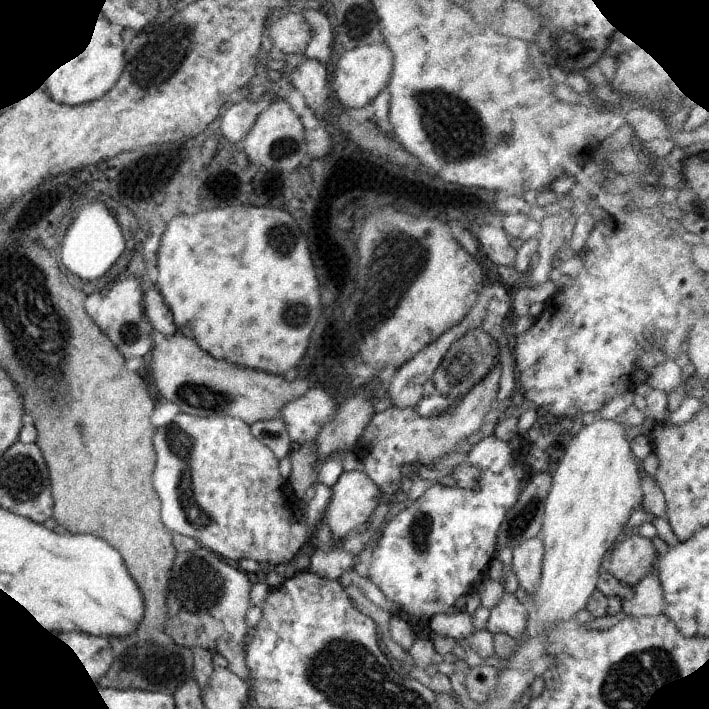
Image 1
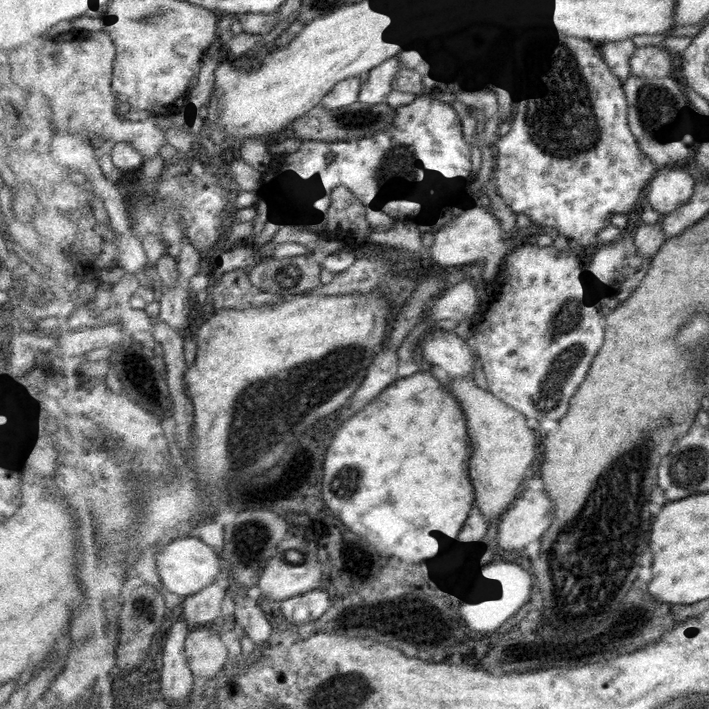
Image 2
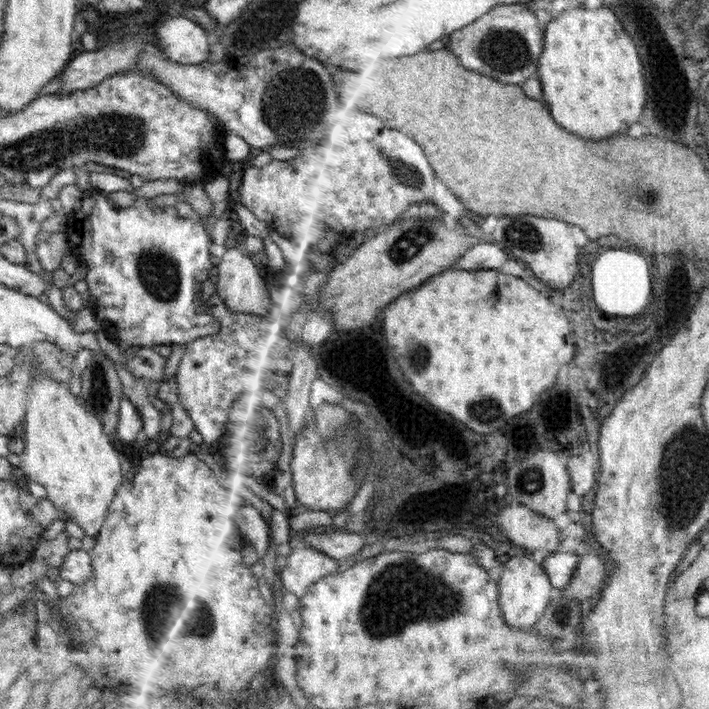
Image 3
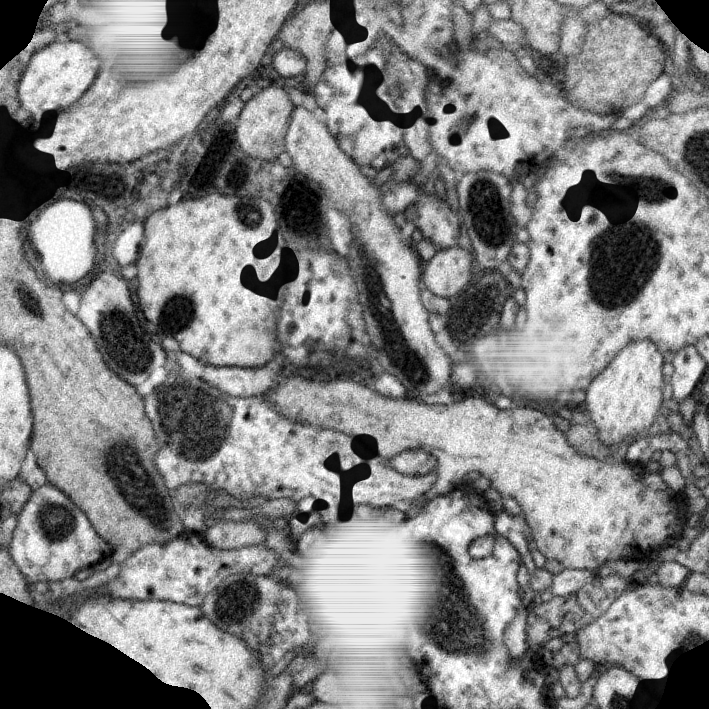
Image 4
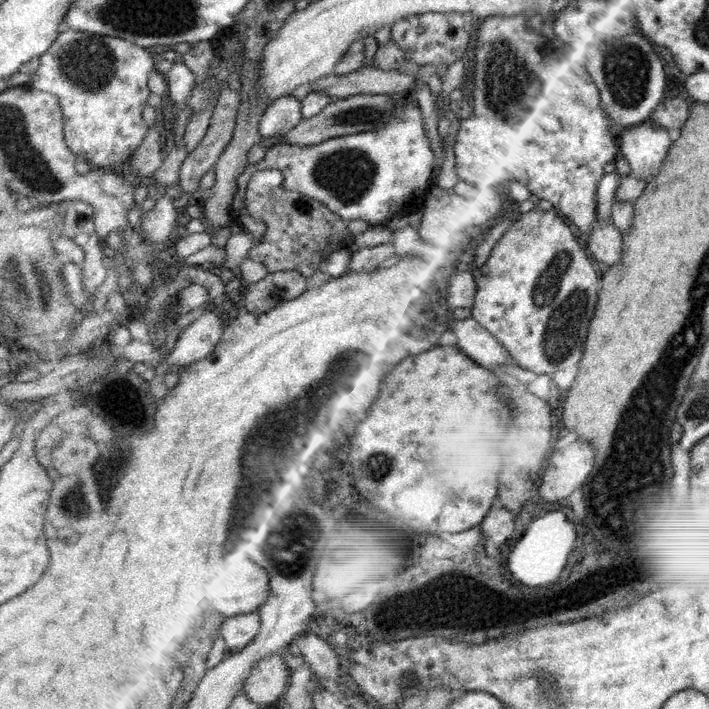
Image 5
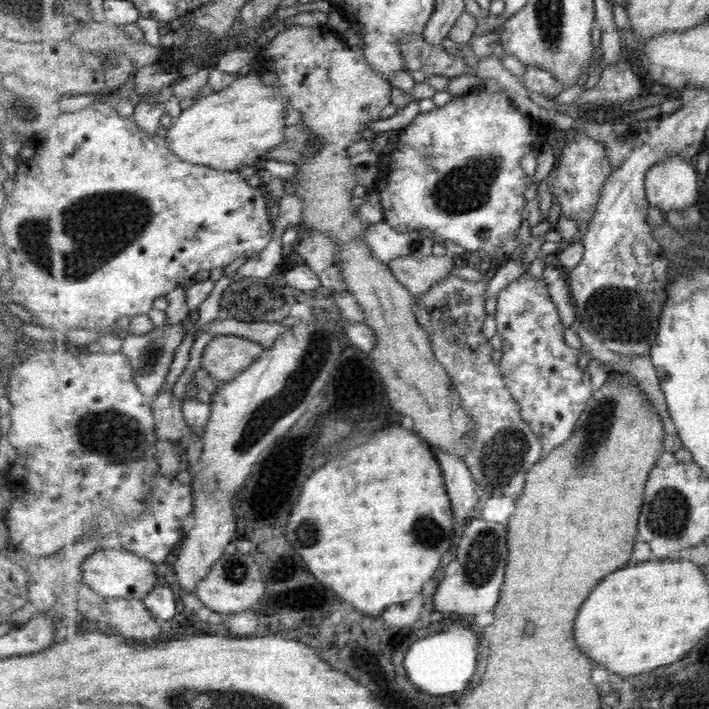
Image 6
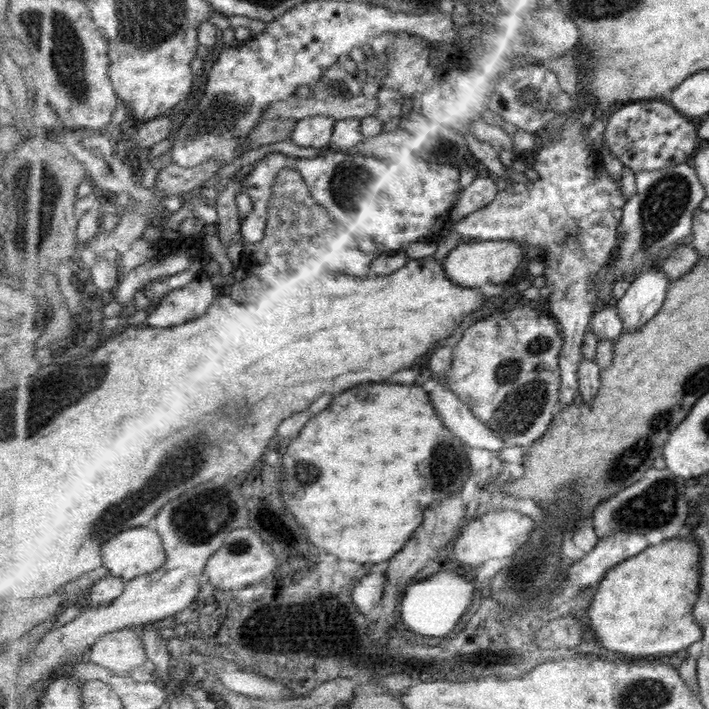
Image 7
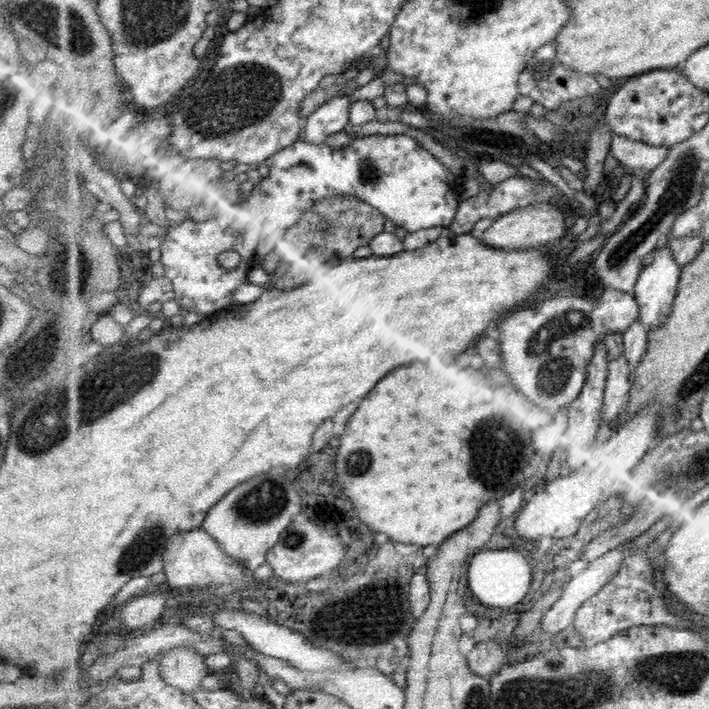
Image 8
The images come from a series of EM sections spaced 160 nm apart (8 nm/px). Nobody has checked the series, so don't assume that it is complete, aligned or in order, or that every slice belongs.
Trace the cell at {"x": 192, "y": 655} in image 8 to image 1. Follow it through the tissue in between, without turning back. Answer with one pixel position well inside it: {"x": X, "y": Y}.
{"x": 290, "y": 34}

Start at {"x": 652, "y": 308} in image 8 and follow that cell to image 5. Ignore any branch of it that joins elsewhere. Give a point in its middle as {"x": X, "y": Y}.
{"x": 646, "y": 148}

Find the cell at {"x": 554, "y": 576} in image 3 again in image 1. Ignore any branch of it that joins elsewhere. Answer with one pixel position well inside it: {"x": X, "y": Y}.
{"x": 319, "y": 47}

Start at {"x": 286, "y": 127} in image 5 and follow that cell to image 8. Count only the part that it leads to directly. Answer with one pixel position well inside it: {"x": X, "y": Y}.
{"x": 334, "y": 117}

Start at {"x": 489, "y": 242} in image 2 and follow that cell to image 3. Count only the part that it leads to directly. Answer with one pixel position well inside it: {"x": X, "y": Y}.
{"x": 243, "y": 286}

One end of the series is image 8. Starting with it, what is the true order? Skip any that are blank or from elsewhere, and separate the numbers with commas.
8, 7, 5, 2, 1, 3, 6, 4

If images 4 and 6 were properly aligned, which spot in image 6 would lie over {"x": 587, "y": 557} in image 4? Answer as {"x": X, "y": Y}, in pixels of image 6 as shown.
{"x": 365, "y": 66}

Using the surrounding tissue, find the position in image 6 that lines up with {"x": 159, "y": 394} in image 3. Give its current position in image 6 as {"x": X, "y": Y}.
{"x": 320, "y": 201}

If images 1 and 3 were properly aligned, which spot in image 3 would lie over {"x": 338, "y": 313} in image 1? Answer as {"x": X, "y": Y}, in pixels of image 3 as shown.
{"x": 378, "y": 385}

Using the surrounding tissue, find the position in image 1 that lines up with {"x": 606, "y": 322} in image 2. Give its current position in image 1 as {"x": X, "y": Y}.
{"x": 181, "y": 539}

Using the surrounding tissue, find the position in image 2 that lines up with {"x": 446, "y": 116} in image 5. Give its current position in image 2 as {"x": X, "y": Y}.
{"x": 489, "y": 130}

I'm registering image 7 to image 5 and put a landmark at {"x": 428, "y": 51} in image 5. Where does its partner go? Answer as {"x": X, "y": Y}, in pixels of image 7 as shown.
{"x": 496, "y": 100}

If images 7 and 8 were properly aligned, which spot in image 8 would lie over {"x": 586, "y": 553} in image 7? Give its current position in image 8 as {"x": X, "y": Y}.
{"x": 638, "y": 528}

